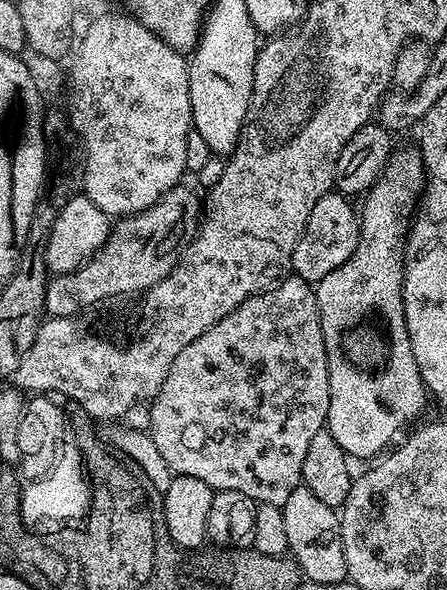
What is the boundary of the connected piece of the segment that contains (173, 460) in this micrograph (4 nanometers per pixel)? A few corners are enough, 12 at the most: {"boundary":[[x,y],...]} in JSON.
{"boundary":[[314,285],[192,339],[149,402],[171,474],[279,507],[325,430]]}

